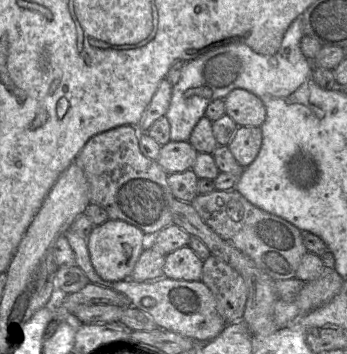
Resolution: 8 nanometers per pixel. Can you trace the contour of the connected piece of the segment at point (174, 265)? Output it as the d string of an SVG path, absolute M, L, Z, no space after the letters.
M187 245L165 256L164 277L174 280L201 281L203 260Z

